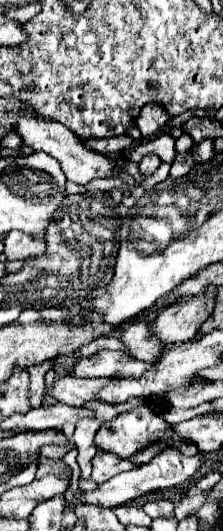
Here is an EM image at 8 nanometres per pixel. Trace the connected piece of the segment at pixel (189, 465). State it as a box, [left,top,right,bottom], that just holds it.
[62,448,202,510]

